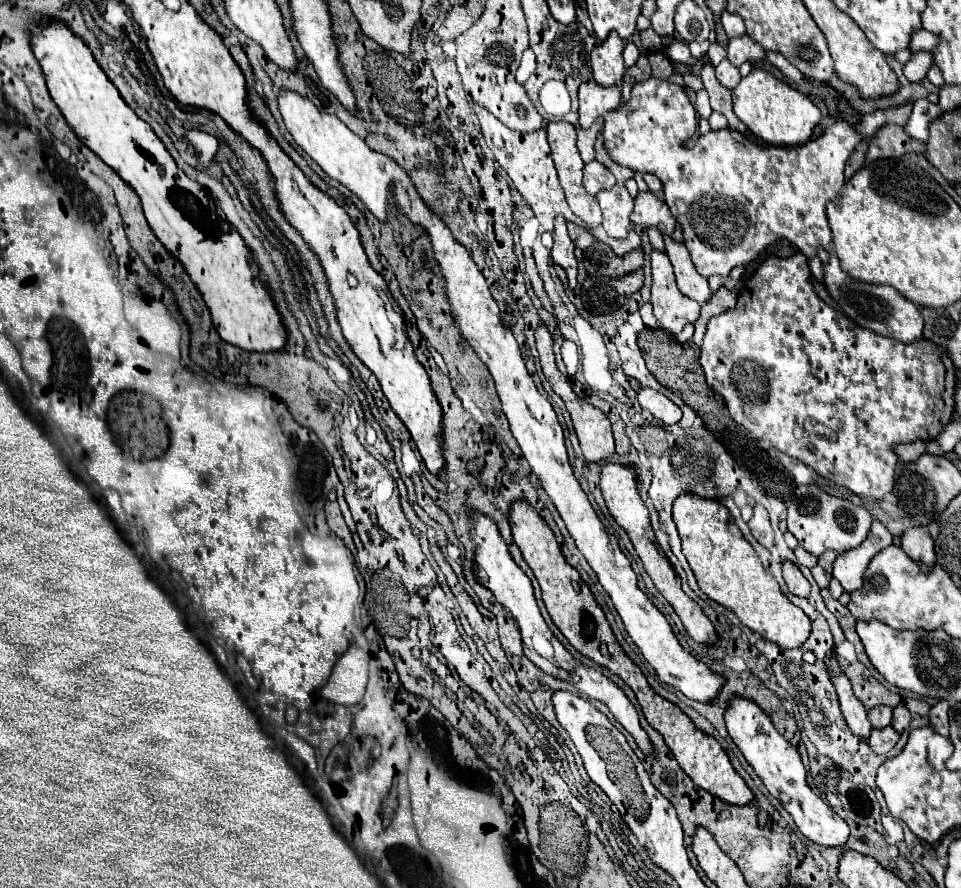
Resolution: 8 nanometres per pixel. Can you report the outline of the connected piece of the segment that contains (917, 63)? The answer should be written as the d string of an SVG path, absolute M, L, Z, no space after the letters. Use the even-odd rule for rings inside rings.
M913 52L909 62L903 66L903 74L909 78L909 82L919 82L925 78L931 66L933 66L931 52Z

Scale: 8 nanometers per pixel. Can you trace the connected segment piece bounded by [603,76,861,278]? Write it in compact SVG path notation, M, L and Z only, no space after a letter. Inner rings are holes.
M653 76L645 82L637 82L631 90L631 98L621 108L605 114L603 140L611 160L635 172L655 174L663 182L665 202L669 204L667 206L653 192L639 192L635 196L635 210L631 214L633 224L645 230L657 228L659 232L669 234L679 222L685 234L685 246L691 254L693 266L705 278L713 274L727 276L731 268L739 264L749 264L769 244L773 244L779 238L787 238L789 242L793 242L801 252L805 252L805 256L815 256L819 246L827 248L831 244L831 228L827 224L825 206L841 192L841 186L845 184L843 176L845 162L851 156L853 148L861 142L861 136L853 130L851 124L839 120L827 126L827 130L819 138L793 148L757 146L731 128L709 132L705 136L695 132L697 132L697 114L685 90L679 84L659 80Z

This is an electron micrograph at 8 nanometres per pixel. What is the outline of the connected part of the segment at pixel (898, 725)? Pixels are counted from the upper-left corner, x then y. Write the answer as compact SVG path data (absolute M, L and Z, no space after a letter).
M897 706L893 708L893 718L891 718L891 726L897 730L897 732L903 732L907 726L911 724L911 714L905 706Z

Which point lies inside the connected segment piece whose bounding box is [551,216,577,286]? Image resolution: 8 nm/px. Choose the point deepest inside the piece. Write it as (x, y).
(562, 252)

